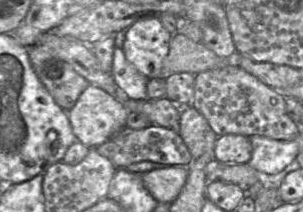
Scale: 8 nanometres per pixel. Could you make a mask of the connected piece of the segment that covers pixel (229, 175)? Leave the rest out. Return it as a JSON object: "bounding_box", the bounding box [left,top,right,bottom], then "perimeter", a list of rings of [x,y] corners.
{"bounding_box":[205,158,263,188],"perimeter":[[[214,158],[206,165],[205,174],[208,181],[223,181],[250,188],[258,183],[263,176],[247,164],[221,163]]]}

